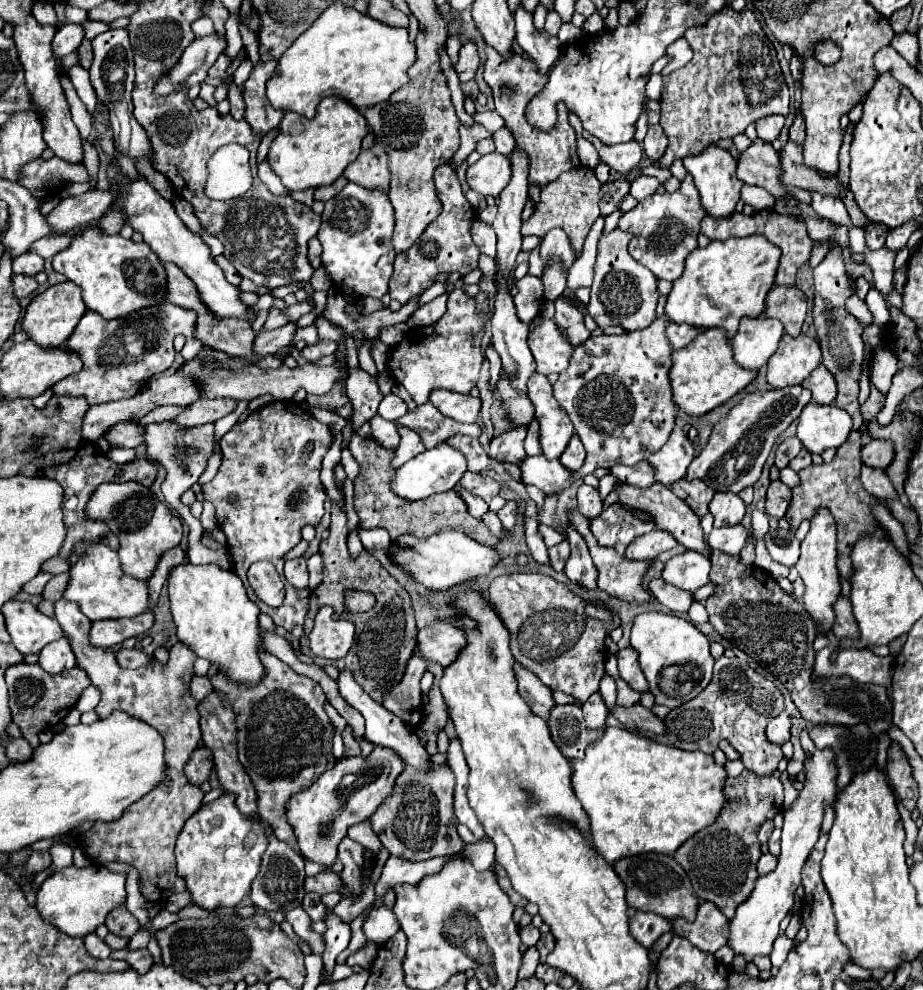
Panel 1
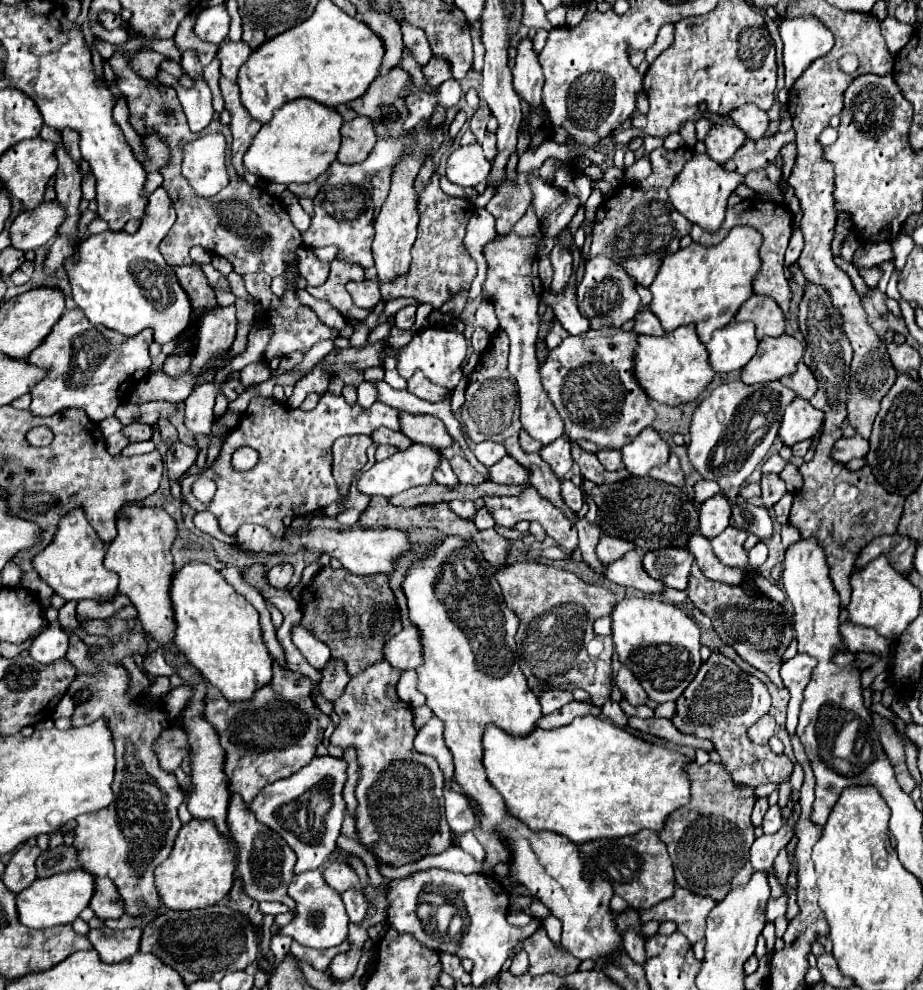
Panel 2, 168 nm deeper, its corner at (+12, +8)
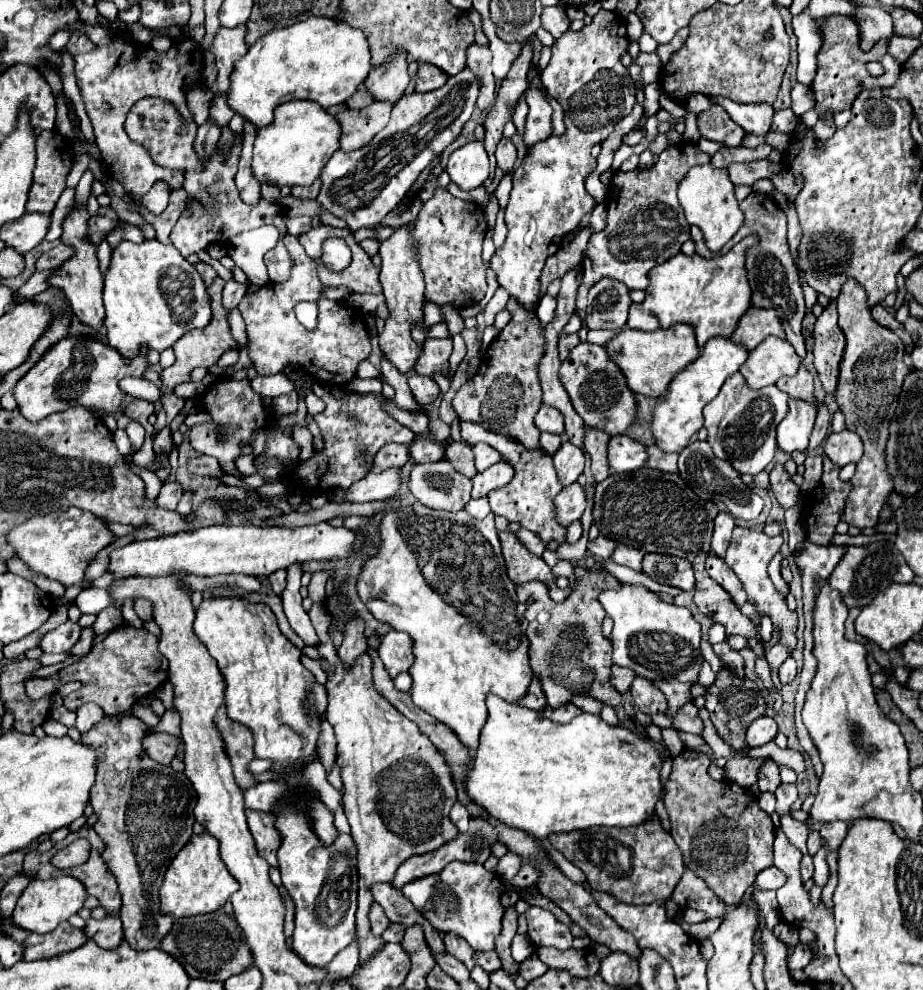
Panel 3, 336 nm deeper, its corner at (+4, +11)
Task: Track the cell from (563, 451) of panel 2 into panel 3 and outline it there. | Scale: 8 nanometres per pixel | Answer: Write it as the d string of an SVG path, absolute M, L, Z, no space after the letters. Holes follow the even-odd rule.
M566 437L562 441L562 447L552 455L552 461L562 485L574 483L584 471L584 451L576 449L576 445L572 445Z

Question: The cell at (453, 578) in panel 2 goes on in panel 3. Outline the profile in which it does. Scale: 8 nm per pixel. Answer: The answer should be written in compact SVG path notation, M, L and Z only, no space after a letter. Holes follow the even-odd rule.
M414 503L388 511L380 531L382 547L366 561L358 579L358 595L376 619L414 637L416 661L410 667L414 679L410 691L412 701L446 723L470 751L476 751L480 731L488 717L488 693L498 695L508 703L518 703L528 693L534 679L528 663L528 621L506 573L498 531L494 527L494 513L484 521L476 521L466 511L452 513Z

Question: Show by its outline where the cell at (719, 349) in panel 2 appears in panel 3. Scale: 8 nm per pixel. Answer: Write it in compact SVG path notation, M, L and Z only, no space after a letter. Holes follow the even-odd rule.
M714 337L712 341L708 341L708 345L704 345L700 359L696 359L694 363L688 365L686 371L680 371L676 375L674 383L664 395L664 401L656 407L654 419L652 419L652 433L658 439L658 445L662 451L680 453L686 447L688 439L694 433L698 433L700 427L704 425L704 417L702 417L704 405L712 401L718 395L724 381L732 373L736 373L742 363L746 363L748 353L750 351L742 343L734 343L728 337Z

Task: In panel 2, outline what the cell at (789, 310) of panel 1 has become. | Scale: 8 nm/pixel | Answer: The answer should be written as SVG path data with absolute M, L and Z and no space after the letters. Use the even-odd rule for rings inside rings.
M750 296L738 310L736 322L754 322L756 338L784 334L784 314L780 306L768 296Z

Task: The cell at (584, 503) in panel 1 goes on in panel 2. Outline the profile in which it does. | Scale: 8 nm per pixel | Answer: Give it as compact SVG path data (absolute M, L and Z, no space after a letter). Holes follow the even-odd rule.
M564 480L562 482L562 490L560 490L560 496L564 500L564 504L572 510L572 512L580 512L582 508L582 490L578 486L572 484L572 480Z

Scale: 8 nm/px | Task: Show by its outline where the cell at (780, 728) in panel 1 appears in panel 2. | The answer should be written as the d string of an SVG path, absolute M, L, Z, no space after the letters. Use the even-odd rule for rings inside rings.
M766 714L748 730L748 736L752 738L754 744L766 744L774 734L774 726L776 726L774 718L770 714Z

